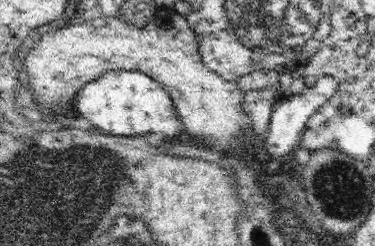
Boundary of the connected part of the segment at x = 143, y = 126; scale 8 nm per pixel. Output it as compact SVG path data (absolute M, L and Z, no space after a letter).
M108 70L84 84L74 101L80 117L88 119L99 132L126 137L161 133L166 141L176 138L182 131L178 111L166 89L140 71Z

